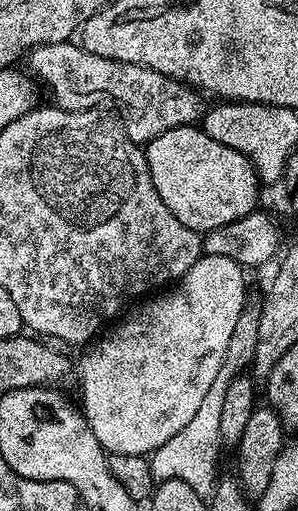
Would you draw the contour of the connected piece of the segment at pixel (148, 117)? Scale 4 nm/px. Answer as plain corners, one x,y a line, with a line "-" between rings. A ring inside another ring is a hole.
68,40
36,46
25,58
32,72
47,85
50,101
60,110
90,110
103,104
99,102
112,102
129,140
140,144
152,142
161,132
200,121
204,99
186,82
166,78
161,72
137,64
102,58
73,43

